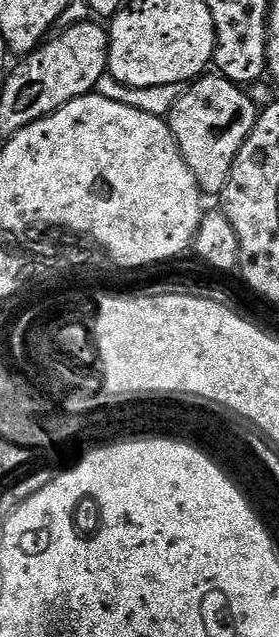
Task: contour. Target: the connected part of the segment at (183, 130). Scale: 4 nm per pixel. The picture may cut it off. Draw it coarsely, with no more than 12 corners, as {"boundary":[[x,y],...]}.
{"boundary":[[198,78],[171,134],[204,194],[222,194],[260,112],[250,92]]}

